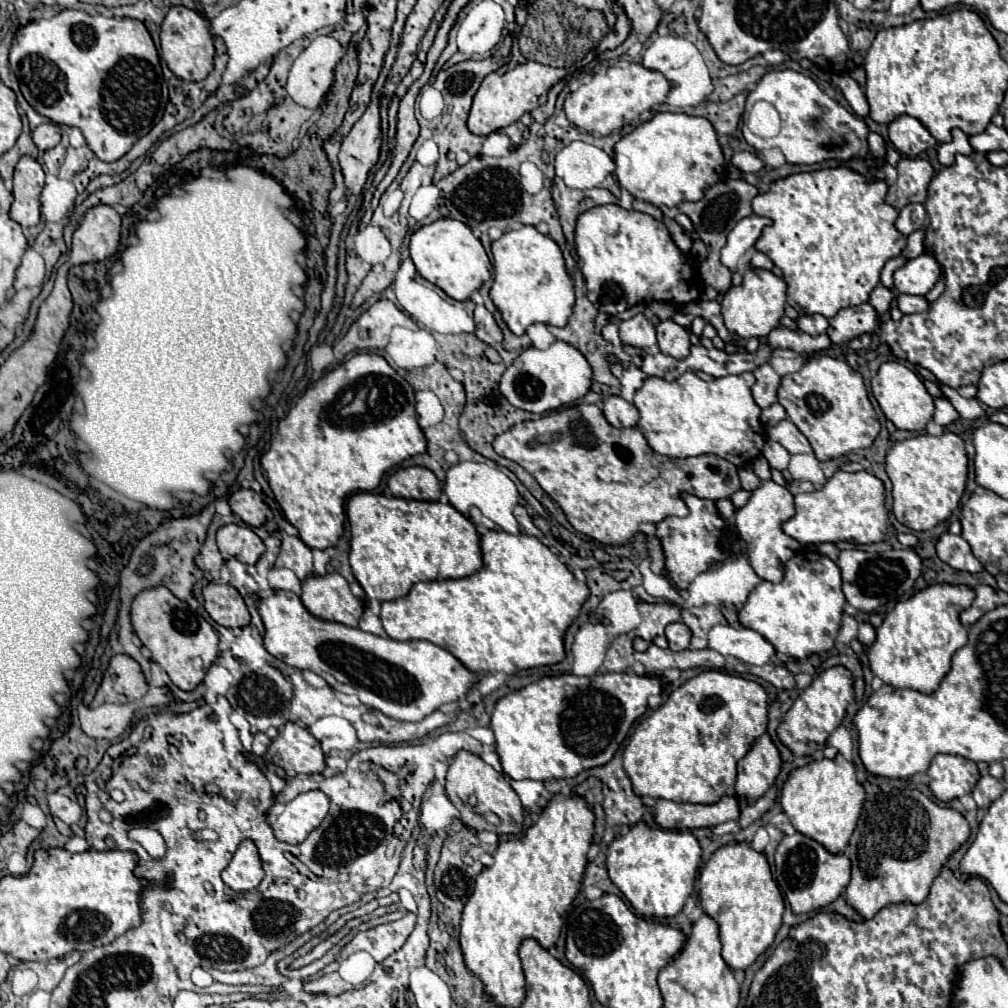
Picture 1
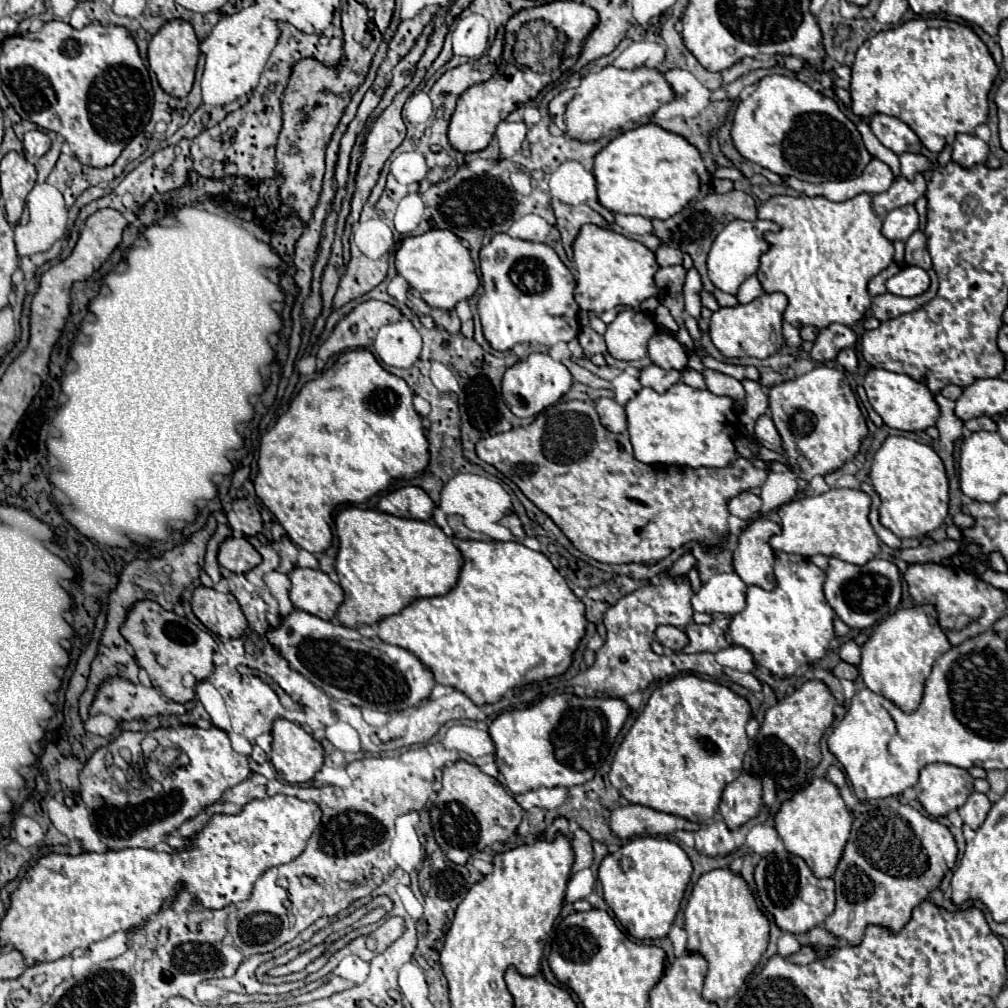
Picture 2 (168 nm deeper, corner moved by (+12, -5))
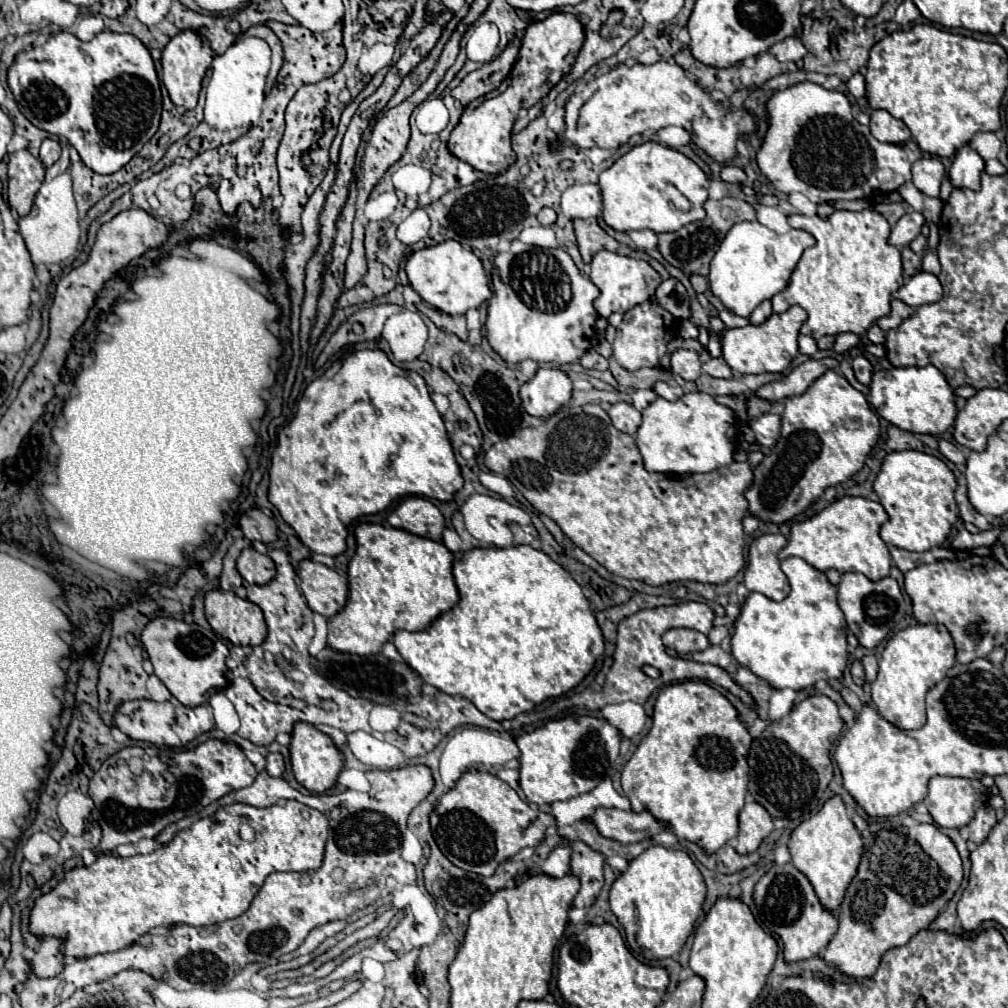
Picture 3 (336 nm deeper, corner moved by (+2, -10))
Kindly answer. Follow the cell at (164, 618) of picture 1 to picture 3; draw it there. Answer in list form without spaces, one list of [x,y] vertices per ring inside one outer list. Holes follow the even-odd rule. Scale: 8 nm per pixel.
[[[156,617],[144,627],[140,641],[154,665],[154,675],[182,705],[198,707],[206,703],[214,691],[226,687],[228,679],[224,659],[228,657],[228,647],[214,631],[172,617]]]

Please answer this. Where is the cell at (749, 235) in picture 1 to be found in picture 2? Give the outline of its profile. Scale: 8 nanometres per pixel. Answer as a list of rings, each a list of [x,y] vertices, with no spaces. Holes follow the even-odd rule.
[[[732,220],[712,242],[712,248],[708,252],[708,278],[712,284],[728,294],[736,294],[740,284],[758,272],[760,268],[760,256],[768,250],[768,242],[764,240],[766,232],[772,232],[776,226],[766,220]]]

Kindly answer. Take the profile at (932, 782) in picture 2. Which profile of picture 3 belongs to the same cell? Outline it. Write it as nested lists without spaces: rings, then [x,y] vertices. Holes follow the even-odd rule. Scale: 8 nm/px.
[[[932,777],[924,805],[940,827],[960,829],[970,823],[976,809],[986,805],[988,789],[978,779]]]

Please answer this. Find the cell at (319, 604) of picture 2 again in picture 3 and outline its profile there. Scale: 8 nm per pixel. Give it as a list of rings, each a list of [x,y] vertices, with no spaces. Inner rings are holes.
[[[306,559],[298,567],[298,575],[302,579],[300,589],[306,597],[308,607],[314,613],[320,613],[330,619],[346,607],[348,581],[334,569]]]

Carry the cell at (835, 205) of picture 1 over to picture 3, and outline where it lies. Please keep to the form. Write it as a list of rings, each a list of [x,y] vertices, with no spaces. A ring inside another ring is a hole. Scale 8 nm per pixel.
[[[874,209],[834,211],[826,219],[822,219],[818,215],[812,215],[812,217],[788,215],[788,225],[794,229],[808,231],[816,239],[816,245],[802,253],[800,261],[796,263],[796,267],[788,279],[786,289],[772,297],[772,307],[776,313],[786,311],[790,305],[800,305],[808,313],[808,319],[804,321],[800,331],[814,339],[818,339],[822,335],[840,335],[840,333],[864,335],[870,329],[870,325],[876,323],[876,319],[890,315],[892,293],[896,293],[898,287],[902,287],[904,277],[902,277],[900,251],[888,243],[890,225],[882,215],[878,215],[878,211],[874,211]]]

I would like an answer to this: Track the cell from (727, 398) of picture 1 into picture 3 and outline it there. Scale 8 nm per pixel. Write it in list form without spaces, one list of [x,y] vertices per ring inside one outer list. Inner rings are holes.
[[[686,393],[674,403],[658,397],[642,411],[636,445],[648,471],[678,475],[710,473],[734,461],[738,431],[738,421],[730,407],[716,403],[708,393]]]

